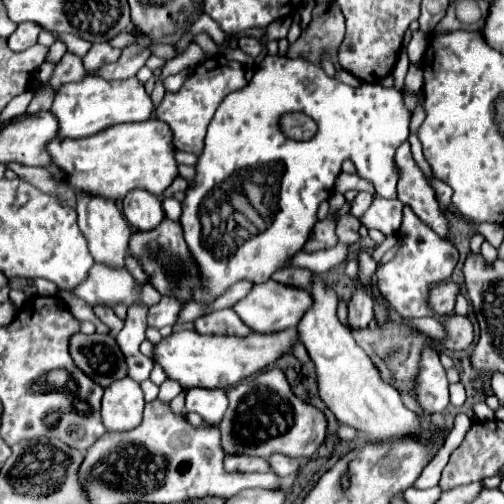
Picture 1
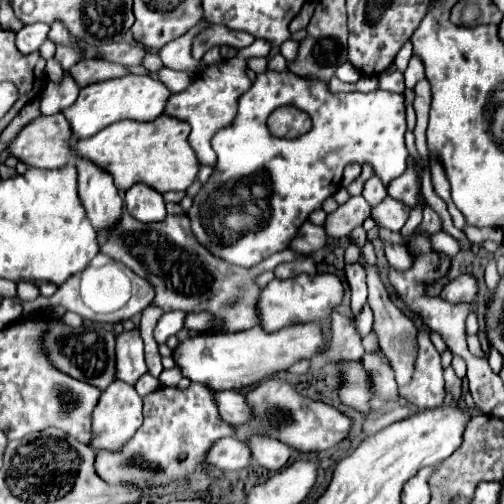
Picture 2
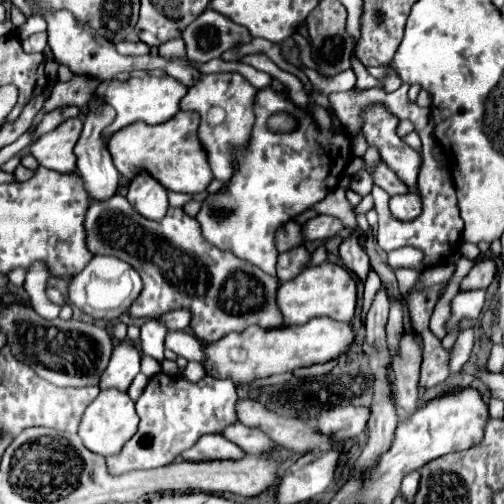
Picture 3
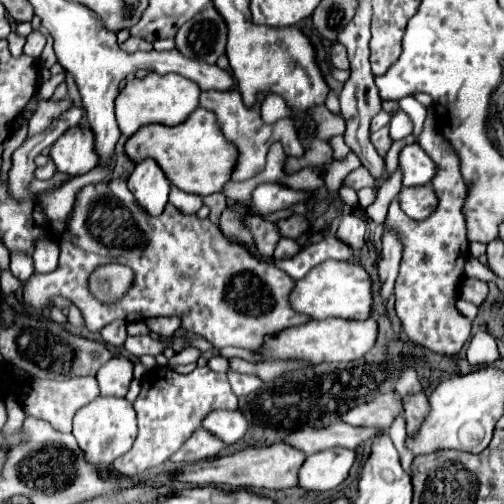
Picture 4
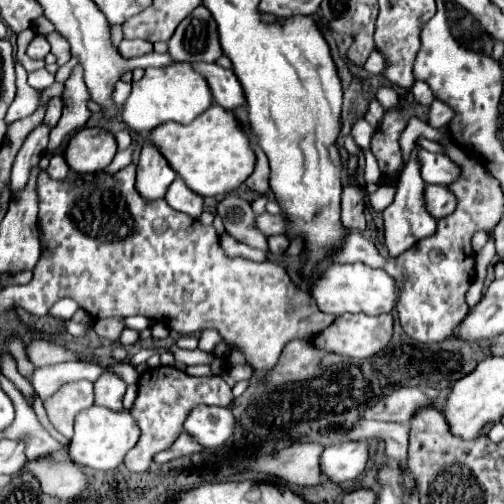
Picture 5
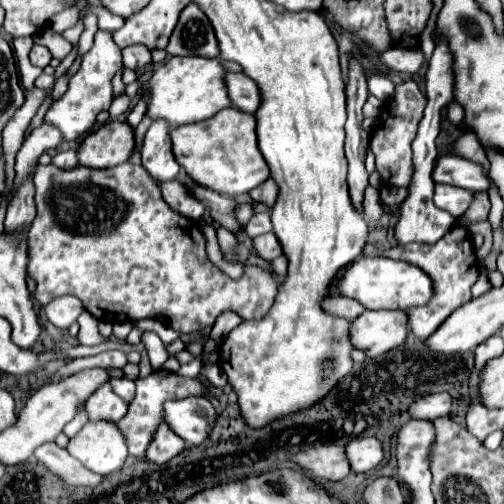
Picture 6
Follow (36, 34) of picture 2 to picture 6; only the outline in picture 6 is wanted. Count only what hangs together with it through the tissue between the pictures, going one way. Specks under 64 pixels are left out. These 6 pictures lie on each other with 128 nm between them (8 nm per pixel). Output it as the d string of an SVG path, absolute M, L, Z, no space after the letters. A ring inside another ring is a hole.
M34 44L32 52L30 52L30 62L32 62L34 66L38 66L38 68L46 68L46 66L50 64L50 60L52 60L52 54L50 54L50 50L48 50L46 46Z

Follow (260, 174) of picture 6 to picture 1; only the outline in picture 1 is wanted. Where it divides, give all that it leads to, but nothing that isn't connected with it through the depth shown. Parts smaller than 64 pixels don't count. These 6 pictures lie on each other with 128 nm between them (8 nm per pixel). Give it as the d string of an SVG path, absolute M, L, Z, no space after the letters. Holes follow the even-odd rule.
M162 120L116 124L96 136L90 136L88 140L54 138L48 144L48 152L52 162L68 174L68 182L74 188L112 200L122 200L134 188L144 188L160 196L180 174L174 158L176 150L172 144L172 130Z

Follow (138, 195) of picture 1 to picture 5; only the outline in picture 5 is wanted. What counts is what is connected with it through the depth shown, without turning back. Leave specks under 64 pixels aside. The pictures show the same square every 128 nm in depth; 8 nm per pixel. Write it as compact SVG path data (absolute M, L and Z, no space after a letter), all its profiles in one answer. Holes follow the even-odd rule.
M144 140L140 160L138 160L138 176L136 176L136 188L146 200L164 198L168 186L174 182L176 174L172 172L168 160L160 156L160 150L154 144L148 144Z

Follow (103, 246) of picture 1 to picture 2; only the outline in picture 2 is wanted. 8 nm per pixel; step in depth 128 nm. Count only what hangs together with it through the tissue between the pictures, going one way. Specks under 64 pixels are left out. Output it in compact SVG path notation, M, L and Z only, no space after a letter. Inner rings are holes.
M76 156L78 168L78 196L86 208L86 216L92 222L94 230L110 228L122 214L122 198L110 176L98 164L90 164Z

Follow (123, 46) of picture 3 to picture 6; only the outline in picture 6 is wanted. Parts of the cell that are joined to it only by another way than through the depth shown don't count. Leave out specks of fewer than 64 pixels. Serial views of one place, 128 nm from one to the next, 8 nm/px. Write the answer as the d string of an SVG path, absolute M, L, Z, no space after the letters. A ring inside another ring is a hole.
M134 44L134 46L124 48L122 56L124 56L124 68L130 68L130 70L142 70L144 66L148 66L152 62L150 50L142 44Z

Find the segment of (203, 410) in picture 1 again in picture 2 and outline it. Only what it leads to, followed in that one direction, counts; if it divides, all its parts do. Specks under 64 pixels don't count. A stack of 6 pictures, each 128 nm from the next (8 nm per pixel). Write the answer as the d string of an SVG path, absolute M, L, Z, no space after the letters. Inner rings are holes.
M224 390L224 392L218 392L216 396L218 400L218 408L220 408L220 416L230 422L232 426L240 426L240 424L246 424L250 420L250 404L246 400L246 396L238 390Z

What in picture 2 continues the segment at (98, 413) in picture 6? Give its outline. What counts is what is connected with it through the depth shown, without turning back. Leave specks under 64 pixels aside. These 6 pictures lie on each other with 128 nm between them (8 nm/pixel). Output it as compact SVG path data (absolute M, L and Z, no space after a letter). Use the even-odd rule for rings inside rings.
M140 330L122 332L116 336L116 380L126 384L136 384L136 380L146 372L144 362L144 342Z

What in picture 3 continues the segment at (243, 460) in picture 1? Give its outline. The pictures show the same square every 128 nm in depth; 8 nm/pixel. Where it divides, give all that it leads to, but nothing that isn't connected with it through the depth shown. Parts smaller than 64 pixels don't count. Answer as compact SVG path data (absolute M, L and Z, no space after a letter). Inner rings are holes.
M206 434L192 448L180 454L182 460L238 460L244 456L244 450L228 442L222 434Z

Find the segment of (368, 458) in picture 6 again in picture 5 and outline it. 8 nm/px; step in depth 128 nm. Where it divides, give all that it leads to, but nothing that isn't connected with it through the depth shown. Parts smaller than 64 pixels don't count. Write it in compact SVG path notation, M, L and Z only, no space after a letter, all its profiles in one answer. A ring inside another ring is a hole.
M344 440L322 452L322 470L332 482L354 480L368 464L366 440Z

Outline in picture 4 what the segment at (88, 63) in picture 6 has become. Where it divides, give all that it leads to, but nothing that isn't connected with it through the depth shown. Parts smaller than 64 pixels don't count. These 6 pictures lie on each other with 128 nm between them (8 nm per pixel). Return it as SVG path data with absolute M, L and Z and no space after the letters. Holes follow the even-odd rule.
M76 106L68 108L68 112L64 112L60 118L56 118L46 132L34 136L34 138L28 138L14 152L8 188L10 188L12 196L16 196L16 200L24 200L24 196L34 196L34 192L30 192L30 182L36 180L36 176L34 176L34 170L36 170L34 158L38 154L42 154L44 148L50 148L68 128L78 126L82 116L84 116L82 108L76 108Z

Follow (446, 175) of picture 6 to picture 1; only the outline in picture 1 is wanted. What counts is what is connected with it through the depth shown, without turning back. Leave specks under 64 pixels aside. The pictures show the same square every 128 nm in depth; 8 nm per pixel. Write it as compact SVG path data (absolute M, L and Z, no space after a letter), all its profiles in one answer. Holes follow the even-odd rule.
M270 54L264 56L248 86L228 94L216 110L216 116L208 126L204 152L196 164L196 178L188 186L186 200L182 202L180 224L204 280L192 300L210 302L236 280L246 278L260 284L266 282L278 268L284 268L290 258L302 250L308 238L306 234L316 224L318 204L334 194L334 182L344 160L352 160L356 164L358 174L366 176L374 184L378 196L395 199L398 166L394 154L398 146L408 140L408 124L410 112L404 106L402 92L396 88L384 88L368 82L352 88L328 78L322 68L308 60L290 60ZM284 112L304 112L312 116L318 124L316 136L308 142L286 138L278 128L278 118ZM382 148L390 148L390 160ZM208 178L214 180L214 184L208 182ZM270 180L274 180L274 184L270 184ZM246 204L254 208L254 214L246 214Z

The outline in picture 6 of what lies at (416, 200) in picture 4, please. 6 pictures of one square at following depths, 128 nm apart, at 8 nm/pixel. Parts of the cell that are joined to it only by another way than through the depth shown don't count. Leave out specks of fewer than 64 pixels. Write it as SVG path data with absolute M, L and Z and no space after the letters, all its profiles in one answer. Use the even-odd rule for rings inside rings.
M436 184L434 204L440 210L450 212L454 218L460 218L468 210L468 204L472 204L472 200L474 200L474 192L468 192L466 188Z

